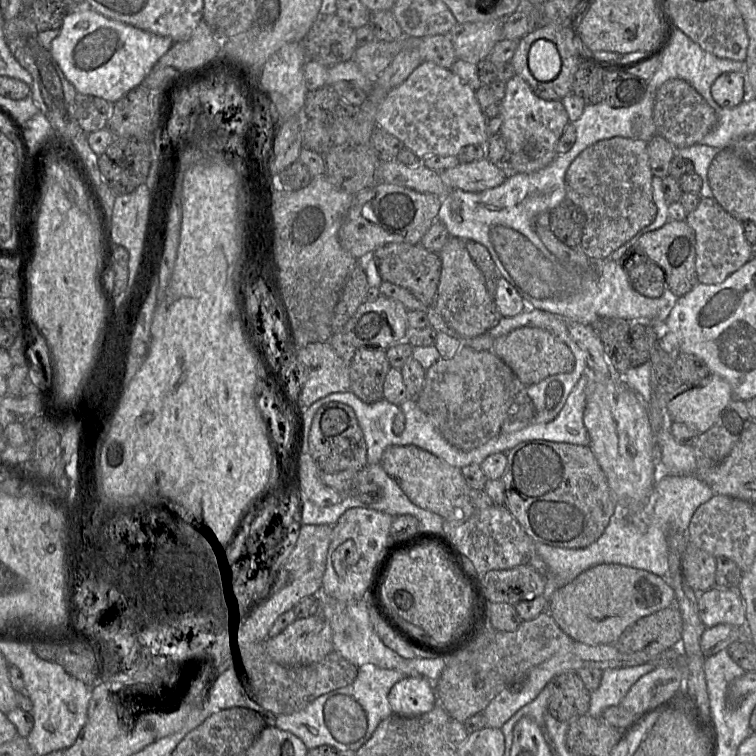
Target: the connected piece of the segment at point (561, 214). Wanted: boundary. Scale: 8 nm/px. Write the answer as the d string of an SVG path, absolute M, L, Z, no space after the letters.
M564 199L549 211L549 228L554 236L571 248L581 248L586 215L570 199Z

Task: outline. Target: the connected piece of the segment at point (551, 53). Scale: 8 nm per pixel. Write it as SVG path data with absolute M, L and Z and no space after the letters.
M546 39L536 40L528 53L528 67L536 80L553 80L561 69L561 58L556 45Z

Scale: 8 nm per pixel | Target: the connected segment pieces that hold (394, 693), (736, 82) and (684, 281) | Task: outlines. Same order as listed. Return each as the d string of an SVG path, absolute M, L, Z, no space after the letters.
M408 676L394 684L388 701L393 714L406 717L425 714L438 704L434 683L422 676Z
M739 72L721 74L711 86L713 100L722 108L733 108L748 98L746 75Z
M668 220L661 228L643 234L636 244L643 250L647 259L656 263L664 271L666 293L670 297L679 298L698 283L695 267L695 232L686 221Z

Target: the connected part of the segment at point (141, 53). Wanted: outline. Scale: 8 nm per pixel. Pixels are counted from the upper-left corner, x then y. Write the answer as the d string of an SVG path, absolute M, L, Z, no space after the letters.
M87 1L78 3L79 8L70 11L60 28L60 34L52 41L51 53L65 77L77 93L100 97L115 103L133 88L142 84L153 66L175 43L167 36L156 35L134 26L110 19L90 7Z

